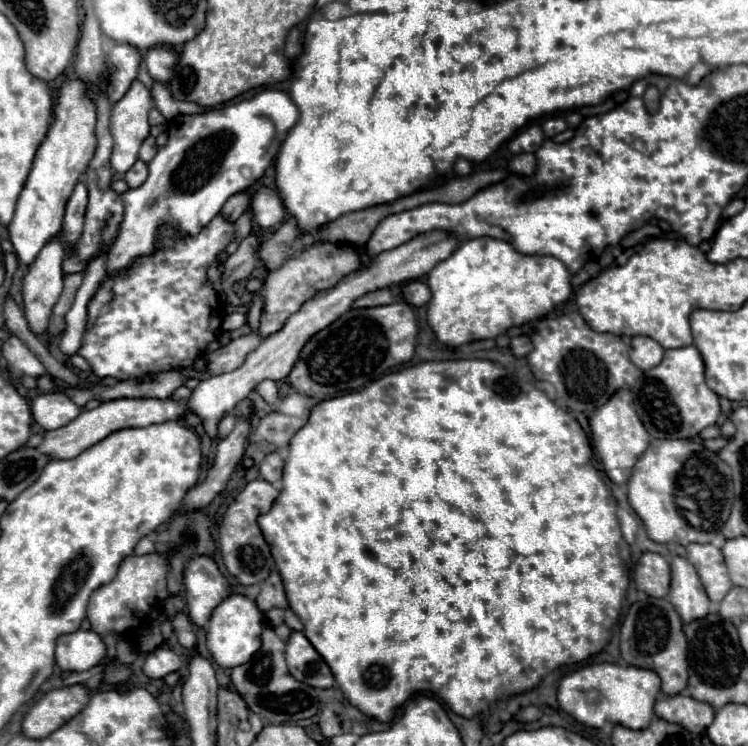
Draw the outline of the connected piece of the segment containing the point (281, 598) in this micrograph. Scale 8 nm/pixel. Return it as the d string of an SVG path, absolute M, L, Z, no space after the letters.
M270 571L270 575L260 583L260 593L256 597L256 607L266 613L274 607L280 609L288 609L288 599L284 595L284 587L282 587L282 579L278 575L278 571Z

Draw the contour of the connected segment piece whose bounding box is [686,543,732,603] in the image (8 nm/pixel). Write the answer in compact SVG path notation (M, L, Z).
M690 543L686 547L686 559L696 567L702 585L706 587L706 593L710 595L712 603L720 603L726 595L726 591L730 591L732 583L726 571L726 563L722 559L722 553L718 547L706 543Z

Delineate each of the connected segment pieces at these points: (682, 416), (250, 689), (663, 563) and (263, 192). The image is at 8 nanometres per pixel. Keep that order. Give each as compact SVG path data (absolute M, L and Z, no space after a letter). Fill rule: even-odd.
M694 345L668 349L658 367L644 371L638 403L646 431L658 439L692 439L720 415L718 395L704 383L704 361Z
M264 627L262 631L262 647L254 653L254 657L232 669L232 685L242 695L250 711L254 711L264 723L288 723L314 717L320 709L320 701L316 697L316 689L304 683L298 683L286 667L284 659L286 643L274 633L272 627Z
M644 553L634 567L634 583L650 597L666 597L670 589L670 563L658 553Z
M260 187L260 189L254 191L250 209L254 213L254 221L262 229L280 225L286 217L286 209L284 209L280 195L274 189L268 189L268 187Z

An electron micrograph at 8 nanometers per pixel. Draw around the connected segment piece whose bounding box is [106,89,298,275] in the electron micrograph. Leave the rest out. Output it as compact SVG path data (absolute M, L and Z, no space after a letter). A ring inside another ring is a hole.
M264 89L250 99L242 99L230 105L222 105L206 111L204 115L178 115L168 123L168 143L158 149L156 157L148 163L148 179L138 189L128 189L122 193L124 203L124 219L118 233L116 243L108 253L106 271L108 275L122 273L132 265L132 261L140 255L150 255L154 251L154 243L158 239L158 227L168 223L180 235L196 235L204 225L208 225L224 207L228 197L238 191L252 187L268 169L274 159L262 159L264 153L278 139L278 125L286 125L286 131L296 123L298 109L292 103L290 95L278 89Z

